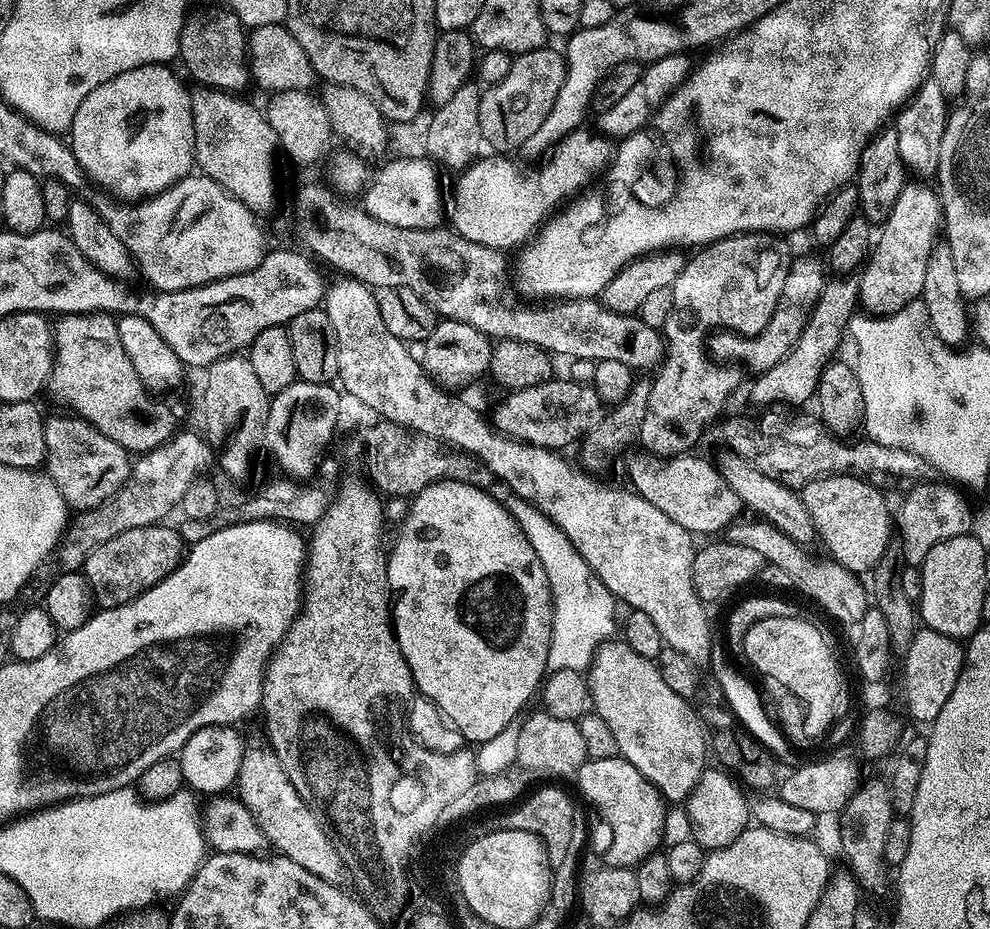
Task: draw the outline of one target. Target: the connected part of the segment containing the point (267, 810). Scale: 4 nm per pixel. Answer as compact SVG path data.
M260 738L260 740L254 741L252 745L249 743L245 747L235 787L240 788L238 799L244 803L246 810L250 810L254 822L258 822L265 841L269 845L273 844L276 847L273 849L279 855L298 862L298 866L306 866L306 870L310 870L312 874L318 874L318 878L322 878L326 882L340 884L343 881L342 878L346 876L346 869L329 833L320 823L320 819L306 806L306 802L302 802L298 790L294 790L294 786L290 782L290 778L286 778L286 770L282 770L282 762L278 762L278 754L272 749L272 745L268 743L267 739Z

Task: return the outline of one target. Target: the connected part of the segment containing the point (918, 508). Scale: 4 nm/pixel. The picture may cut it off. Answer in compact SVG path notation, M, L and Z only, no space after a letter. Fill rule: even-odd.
M929 482L913 483L911 485L913 488L905 494L904 501L900 504L900 513L897 511L894 516L895 527L897 529L900 527L898 543L902 553L902 560L903 563L908 566L919 566L923 564L926 554L930 554L930 550L934 550L934 546L938 546L938 542L946 542L950 538L967 536L973 531L972 512L968 509L967 502L964 501L963 494L965 495L965 493L961 491L959 487L953 486L948 482L940 482L944 484L928 483Z

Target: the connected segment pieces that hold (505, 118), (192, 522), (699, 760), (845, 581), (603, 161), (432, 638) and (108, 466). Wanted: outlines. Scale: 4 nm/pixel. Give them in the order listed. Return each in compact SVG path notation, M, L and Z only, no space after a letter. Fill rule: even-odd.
M545 46L515 57L510 74L502 82L485 87L480 97L481 134L483 143L500 154L515 153L546 122L546 114L554 104L565 76L565 57Z
M277 476L278 478L266 483L262 491L246 500L227 506L221 505L212 517L208 519L181 519L178 531L185 543L193 544L209 537L220 529L228 528L230 525L245 524L248 521L271 519L276 522L288 524L308 524L314 526L320 520L322 514L328 508L330 498L320 488L310 488L311 485L299 484L289 477ZM296 523L296 524L295 524Z
M620 638L605 640L596 649L586 675L592 695L592 708L610 725L610 731L618 742L620 755L629 760L660 791L665 801L687 801L706 767L706 732L697 709L692 709L693 705L689 701L683 700L681 696L674 694L674 690L670 690L670 686L666 686L657 661L642 658L642 654L630 650L630 646L626 646Z
M733 522L726 529L726 540L729 544L750 546L750 550L758 550L762 558L769 565L773 564L780 572L785 572L810 599L816 604L821 604L830 615L844 624L855 625L870 607L870 592L857 573L846 570L838 561L825 558L823 555L811 556L805 545L797 540L792 540L785 532L779 532L772 524L758 522Z
M577 130L564 137L552 149L547 159L539 165L541 168L538 172L520 172L519 166L512 161L512 158L501 158L496 154L488 154L492 156L486 157L485 160L477 159L469 164L459 173L460 181L456 184L456 193L452 196L452 204L450 200L451 227L459 236L464 236L470 242L478 242L487 248L509 250L508 248L514 247L513 249L515 249L517 246L523 245L549 219L550 213L558 206L555 204L560 203L566 196L568 196L567 198L573 197L587 185L584 183L595 172L601 173L609 163L609 141L595 131L593 131L594 133L584 131Z
M438 480L411 497L408 517L400 528L396 545L391 545L388 557L388 587L394 599L390 604L390 623L396 634L396 641L408 663L415 691L440 708L444 719L460 733L465 741L473 740L473 745L484 744L488 739L502 732L511 719L527 706L528 698L537 693L548 667L548 651L552 641L552 592L548 588L546 570L534 554L534 546L520 529L516 517L491 496L491 491L475 488L457 480Z
M60 414L64 416L49 415L44 421L44 441L46 442L46 471L48 477L58 486L64 503L72 510L91 510L99 504L108 504L116 491L128 480L130 471L130 454L118 442L106 438L92 424L87 424L75 414Z

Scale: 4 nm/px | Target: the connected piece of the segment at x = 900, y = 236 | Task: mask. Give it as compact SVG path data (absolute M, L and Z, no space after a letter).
M905 183L902 194L898 194L898 202L894 202L894 210L890 210L890 218L884 220L875 237L870 255L858 276L858 304L865 313L889 316L923 293L926 266L938 242L936 234L942 230L939 195L924 184L927 183Z

